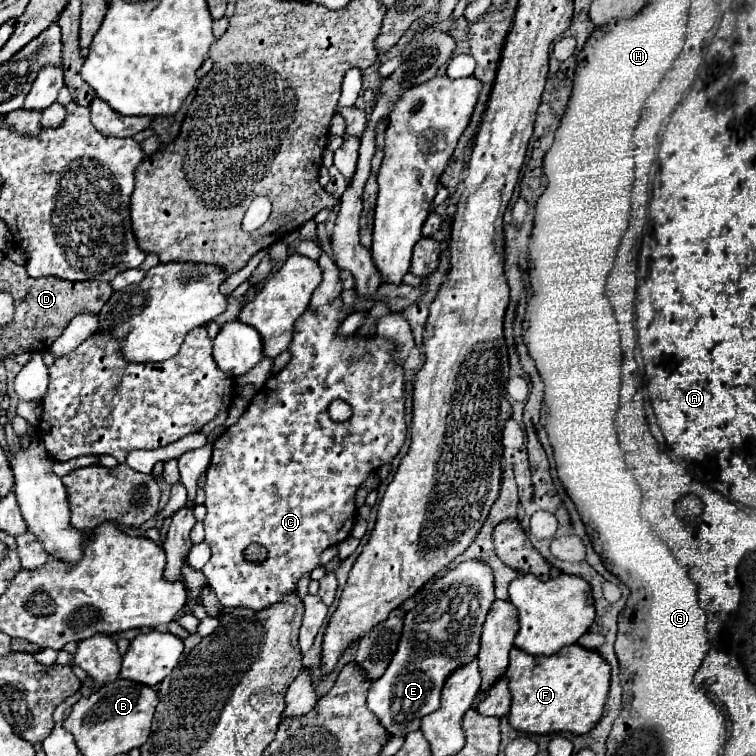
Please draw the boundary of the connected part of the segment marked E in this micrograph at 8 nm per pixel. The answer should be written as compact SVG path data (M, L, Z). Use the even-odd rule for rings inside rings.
M468 560L458 564L454 570L450 570L444 578L436 580L430 592L426 594L426 598L418 602L412 610L408 610L404 618L404 630L402 630L398 650L390 660L390 666L386 668L386 672L368 690L368 708L386 726L390 736L406 736L408 732L418 730L420 718L434 712L440 706L440 690L446 676L456 668L464 666L468 660L472 660L478 654L480 630L492 600L494 600L494 582L492 582L490 568L486 564L480 564L478 560ZM444 614L450 618L450 622L446 622L446 632L442 634Z

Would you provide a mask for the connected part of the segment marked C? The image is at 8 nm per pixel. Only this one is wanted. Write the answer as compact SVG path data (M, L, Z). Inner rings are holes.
M332 304L316 312L306 310L294 326L294 338L288 348L292 360L282 372L264 382L240 420L214 442L204 486L204 506L208 510L204 518L204 542L210 546L212 558L202 572L224 608L246 606L260 610L278 602L286 592L296 590L298 578L318 566L320 552L350 534L356 520L354 494L358 486L376 468L390 462L406 440L404 370L390 356L394 346L374 336L336 336L338 324L350 312L348 306L334 308ZM336 398L352 406L350 420L330 420L328 404ZM250 544L264 546L268 550L266 560L246 560L244 550Z

